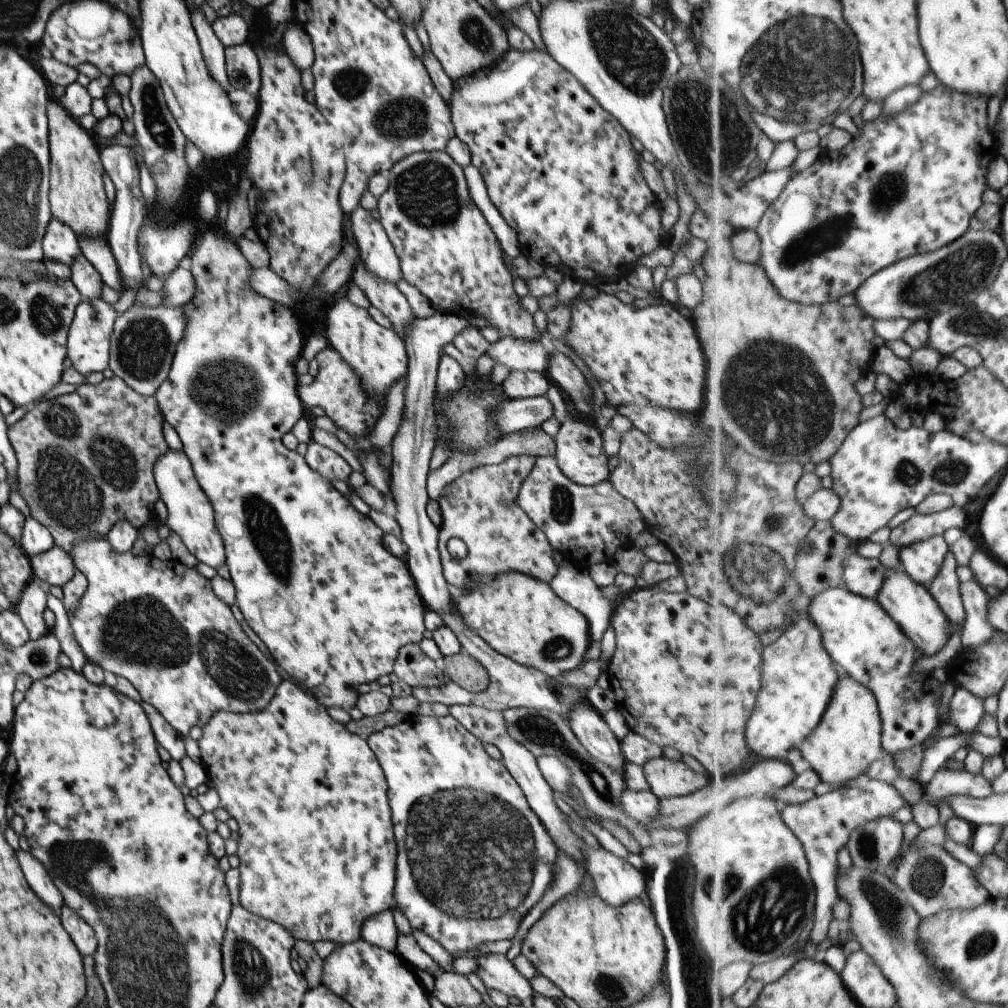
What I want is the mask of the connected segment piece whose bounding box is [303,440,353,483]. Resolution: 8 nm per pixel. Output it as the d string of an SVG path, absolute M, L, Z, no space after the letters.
M312 440L307 444L306 454L303 456L308 466L320 476L332 482L342 480L348 483L352 467L342 458L340 452L318 444Z

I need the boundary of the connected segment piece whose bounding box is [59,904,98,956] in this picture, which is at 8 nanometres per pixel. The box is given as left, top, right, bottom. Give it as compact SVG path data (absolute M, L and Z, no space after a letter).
M66 904L61 908L59 914L66 932L72 937L80 954L82 956L93 956L98 948L98 941L92 925L89 925L76 911L73 911Z

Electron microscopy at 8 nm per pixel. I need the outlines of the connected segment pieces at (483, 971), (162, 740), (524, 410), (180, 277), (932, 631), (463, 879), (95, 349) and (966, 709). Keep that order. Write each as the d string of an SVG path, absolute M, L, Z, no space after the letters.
M488 953L477 958L477 971L474 972L487 989L514 996L523 1004L533 1001L534 992L530 981L518 972L513 962L505 954Z
M141 701L140 703L148 715L157 743L170 753L172 759L179 762L186 755L184 737L173 726L170 726L158 709L155 709L149 702Z
M547 396L527 399L503 398L503 402L491 413L497 418L497 425L504 435L540 427L542 422L554 416L554 406Z
M186 264L167 276L161 289L163 303L167 307L184 307L192 300L195 293L195 282Z
M904 567L888 569L885 578L877 596L879 603L887 609L890 616L900 624L917 646L925 651L925 654L928 656L938 654L952 636L947 612L938 604L937 598L929 591L928 586L916 582Z
M420 714L407 716L397 725L372 733L367 738L367 743L370 745L371 751L376 755L387 780L387 795L393 820L395 841L397 842L394 907L398 907L404 913L413 929L422 930L430 938L440 942L454 958L457 958L460 952L474 949L485 942L510 941L514 938L522 918L551 887L555 875L556 857L559 854L559 848L554 844L547 828L541 823L540 817L530 808L520 785L508 772L504 763L491 758L484 751L483 742L467 728L464 728L450 714L443 717Z
M100 297L92 300L83 299L76 307L75 317L69 326L67 334L67 357L72 361L72 366L84 377L92 372L102 372L109 367L109 340L114 328L118 313L111 304Z
M956 688L950 704L949 722L954 724L959 732L974 733L986 713L984 700L974 696L969 690Z

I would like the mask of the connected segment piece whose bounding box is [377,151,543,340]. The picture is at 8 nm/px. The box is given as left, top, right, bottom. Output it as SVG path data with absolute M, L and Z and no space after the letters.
M420 151L419 153L412 153L406 158L397 162L388 172L386 176L389 179L389 183L386 192L379 197L379 209L378 214L380 214L380 222L385 228L385 231L390 237L391 243L394 245L396 254L400 259L401 273L402 277L410 284L416 286L418 290L428 298L429 302L434 309L446 312L466 314L468 312L474 312L474 314L482 314L486 320L489 320L496 330L500 333L502 337L514 337L519 339L543 339L539 334L532 315L526 312L519 305L519 296L513 287L514 276L509 271L509 268L504 264L504 258L502 258L502 249L496 235L486 218L480 209L472 202L472 197L469 193L469 188L467 185L467 180L461 167L446 151Z

